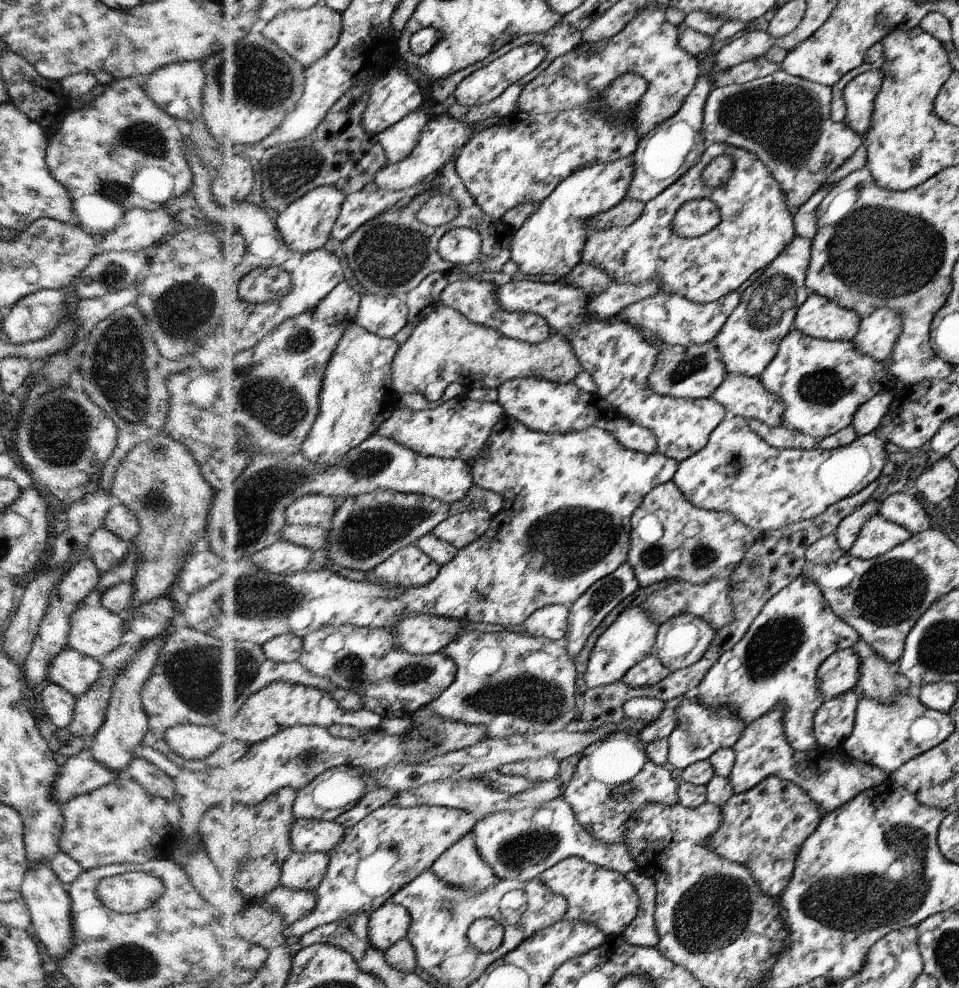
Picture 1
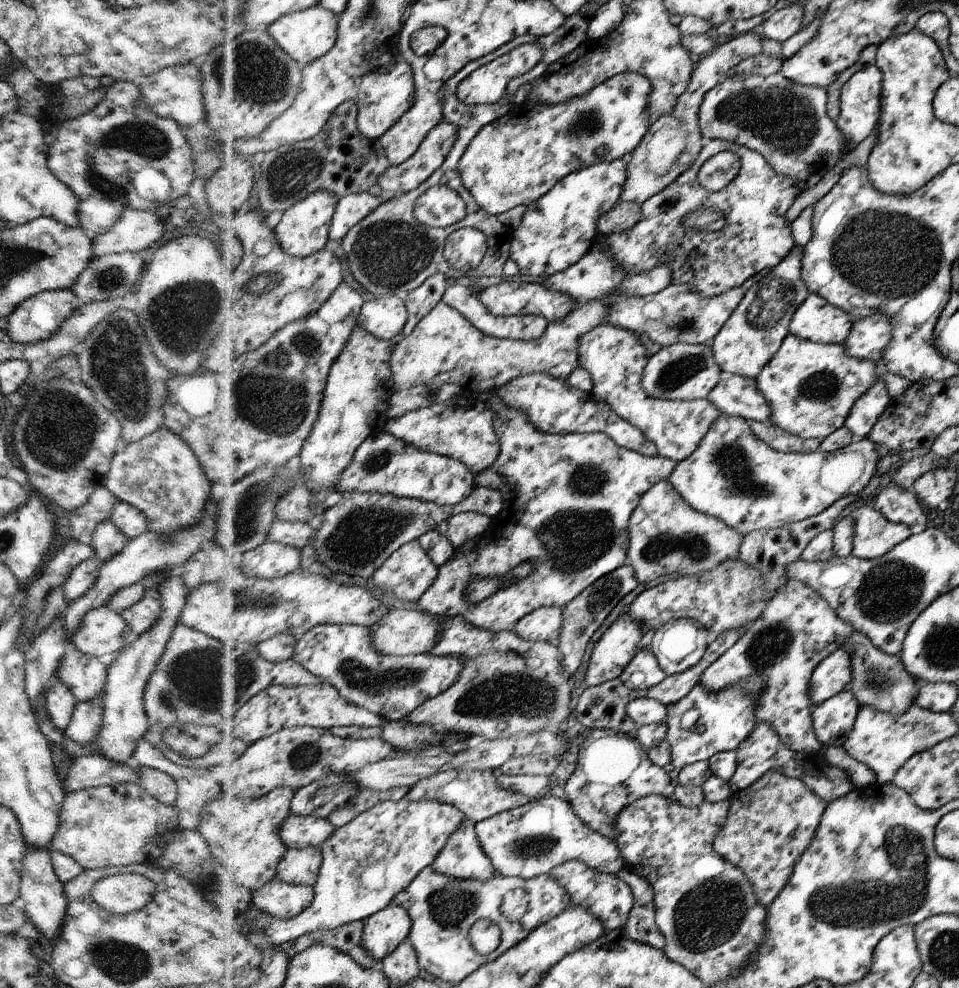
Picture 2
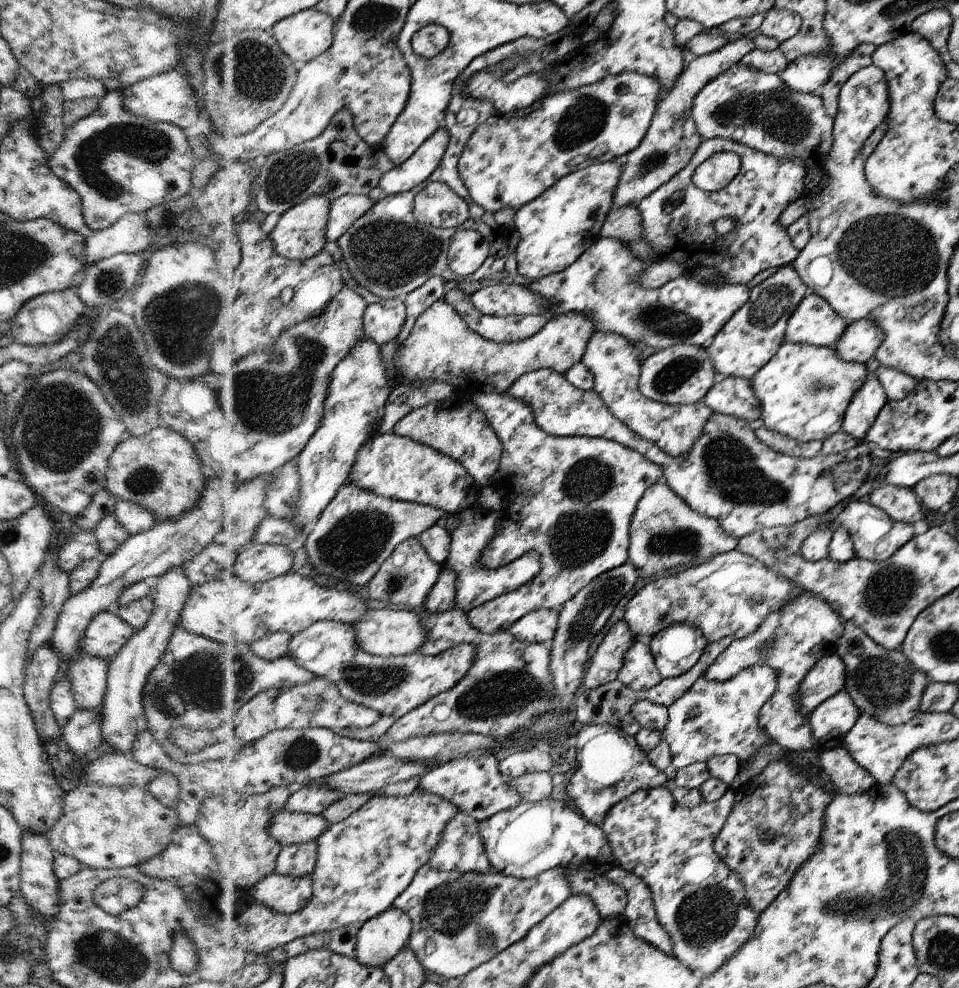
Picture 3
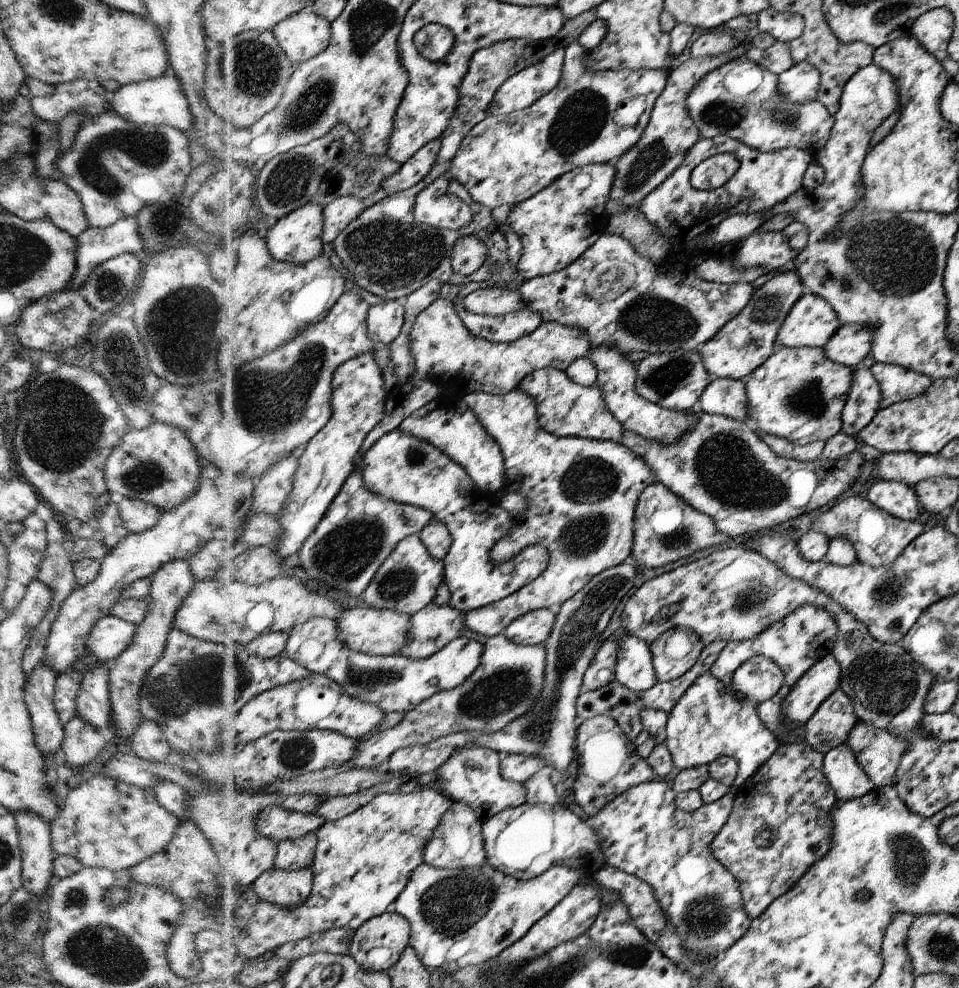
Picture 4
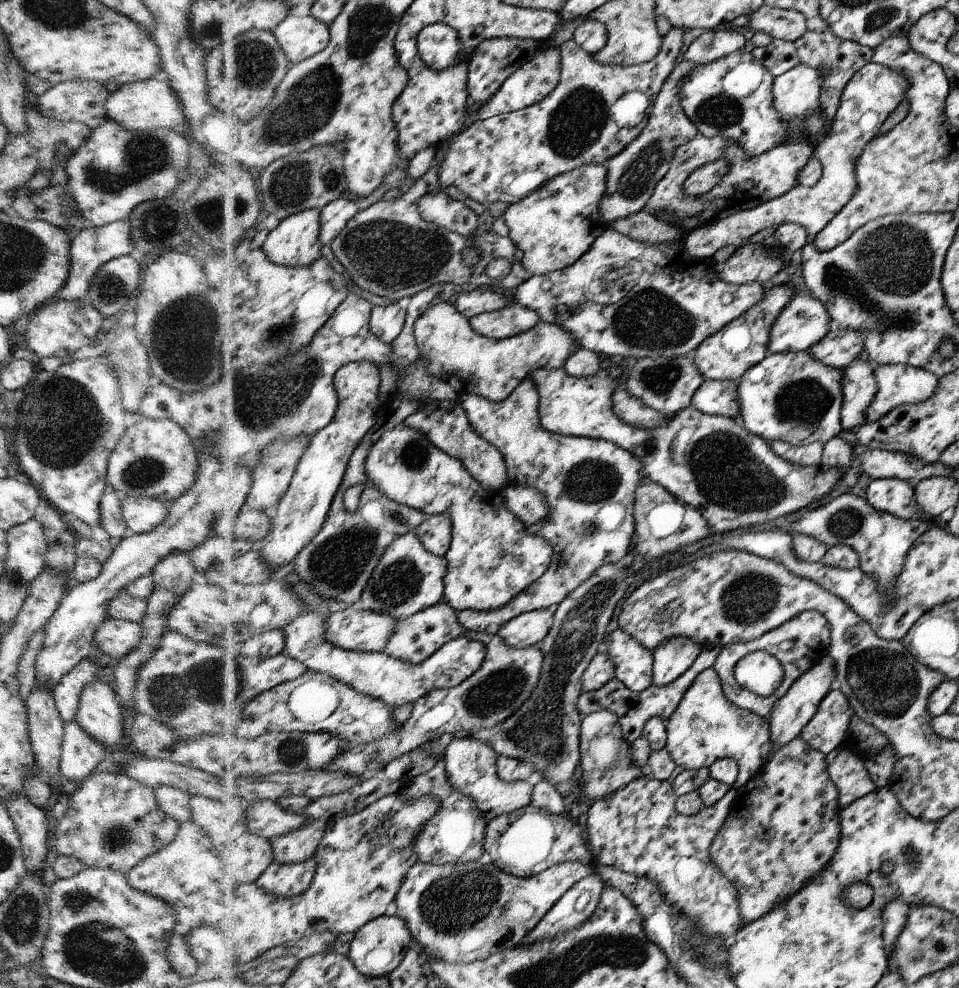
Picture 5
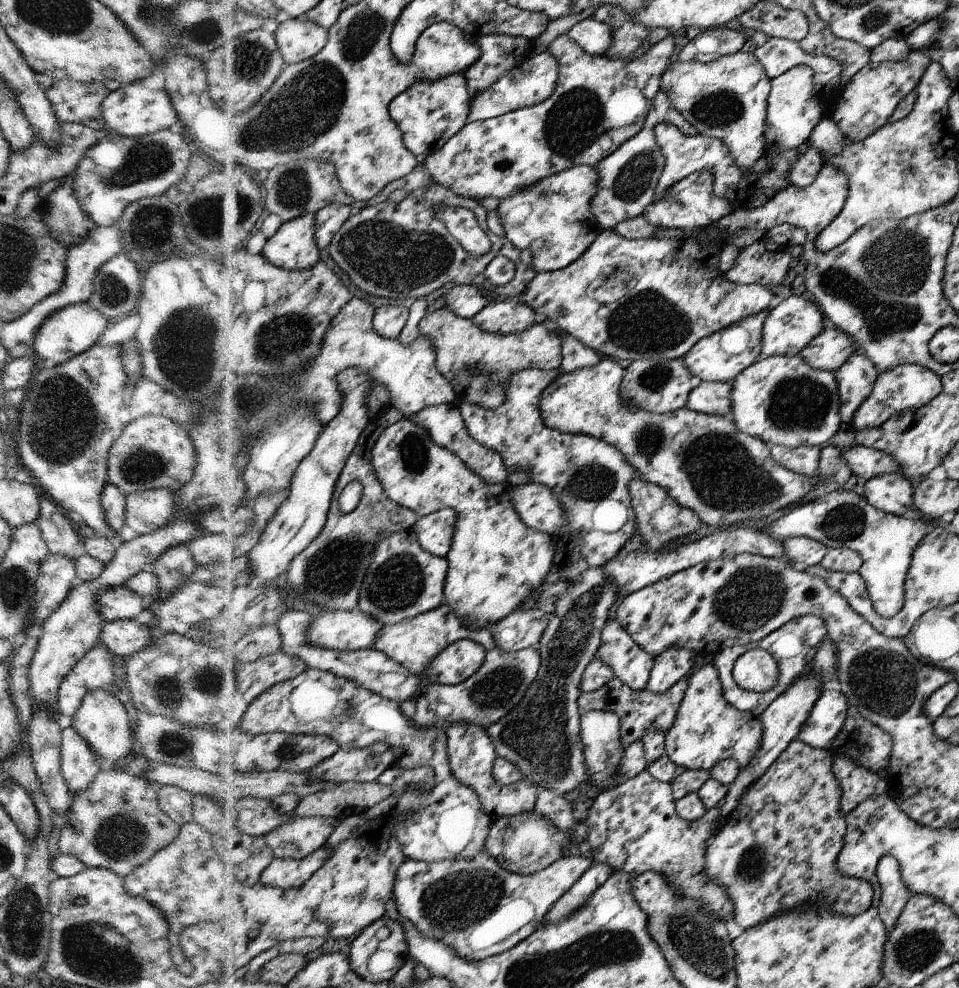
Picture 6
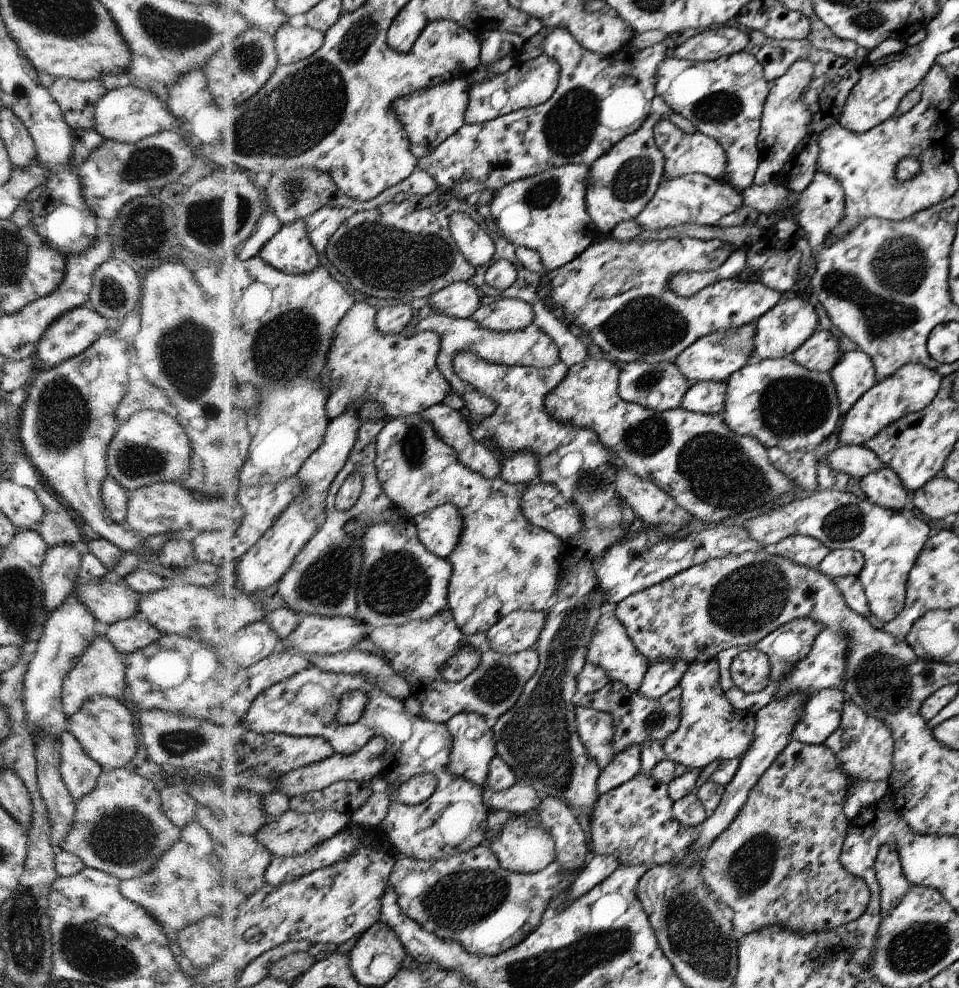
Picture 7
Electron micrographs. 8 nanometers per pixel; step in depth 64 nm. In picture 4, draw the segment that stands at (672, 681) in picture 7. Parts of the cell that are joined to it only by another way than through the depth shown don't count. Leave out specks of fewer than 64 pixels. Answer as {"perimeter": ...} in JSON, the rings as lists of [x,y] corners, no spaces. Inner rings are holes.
{"perimeter":[[[676,627],[663,632],[650,647],[658,682],[666,682],[683,675],[696,662],[705,644],[693,630]]]}

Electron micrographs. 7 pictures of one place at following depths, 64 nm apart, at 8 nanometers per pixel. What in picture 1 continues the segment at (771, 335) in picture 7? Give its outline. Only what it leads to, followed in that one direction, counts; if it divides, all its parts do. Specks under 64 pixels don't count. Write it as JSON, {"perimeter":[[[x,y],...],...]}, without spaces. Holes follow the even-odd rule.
{"perimeter":[[[810,293],[795,316],[794,329],[817,339],[852,341],[859,331],[863,316],[825,296]]]}

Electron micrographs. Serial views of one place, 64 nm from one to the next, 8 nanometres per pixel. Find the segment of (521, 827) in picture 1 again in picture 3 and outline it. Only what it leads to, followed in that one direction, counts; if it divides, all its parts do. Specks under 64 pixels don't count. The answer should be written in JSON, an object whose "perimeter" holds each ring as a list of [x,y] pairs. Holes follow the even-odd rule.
{"perimeter":[[[550,797],[535,803],[522,801],[518,806],[503,810],[479,821],[479,832],[492,870],[519,879],[531,879],[542,872],[558,867],[574,866],[591,869],[604,875],[616,867],[615,855],[602,828],[570,809],[564,801]]]}

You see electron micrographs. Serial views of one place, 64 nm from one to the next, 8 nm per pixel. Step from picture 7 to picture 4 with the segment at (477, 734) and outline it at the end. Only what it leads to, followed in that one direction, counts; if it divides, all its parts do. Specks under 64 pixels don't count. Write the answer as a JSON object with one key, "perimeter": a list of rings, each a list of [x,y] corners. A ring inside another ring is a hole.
{"perimeter":[[[472,747],[456,751],[456,754],[437,770],[437,786],[454,801],[472,805],[476,816],[485,821],[506,809],[525,802],[522,783],[506,780],[499,769],[498,753],[489,748]]]}

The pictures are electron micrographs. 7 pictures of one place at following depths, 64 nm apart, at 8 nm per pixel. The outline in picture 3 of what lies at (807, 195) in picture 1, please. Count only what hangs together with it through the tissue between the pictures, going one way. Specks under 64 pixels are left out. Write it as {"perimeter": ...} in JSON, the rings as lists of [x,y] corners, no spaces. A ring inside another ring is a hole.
{"perimeter":[[[741,62],[732,65],[700,89],[694,99],[691,115],[703,140],[726,138],[780,159],[801,159],[808,175],[818,170],[825,171],[824,163],[834,147],[835,119],[826,112],[820,94],[793,91],[779,73],[765,73]]]}

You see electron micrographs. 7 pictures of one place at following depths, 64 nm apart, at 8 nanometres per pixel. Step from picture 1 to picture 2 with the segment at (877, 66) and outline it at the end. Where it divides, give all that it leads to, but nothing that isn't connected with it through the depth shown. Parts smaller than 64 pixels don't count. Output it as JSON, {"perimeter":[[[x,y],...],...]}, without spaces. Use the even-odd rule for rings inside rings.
{"perimeter":[[[872,45],[871,47],[866,47],[862,55],[856,61],[854,66],[847,68],[846,71],[841,73],[841,75],[830,85],[827,86],[827,110],[833,121],[837,121],[839,116],[842,114],[842,105],[840,104],[840,95],[842,94],[842,88],[847,80],[851,78],[855,72],[863,71],[869,66],[876,64],[876,57],[879,45]]]}

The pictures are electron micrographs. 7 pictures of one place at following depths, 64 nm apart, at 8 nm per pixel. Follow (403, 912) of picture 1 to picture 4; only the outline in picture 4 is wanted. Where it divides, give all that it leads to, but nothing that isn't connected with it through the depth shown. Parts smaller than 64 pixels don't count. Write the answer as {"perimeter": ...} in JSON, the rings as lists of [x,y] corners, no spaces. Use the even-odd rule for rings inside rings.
{"perimeter":[[[394,910],[369,920],[362,928],[356,931],[350,954],[359,960],[359,963],[369,971],[389,972],[392,965],[398,964],[403,952],[410,946],[413,938],[413,926],[407,916]]]}

